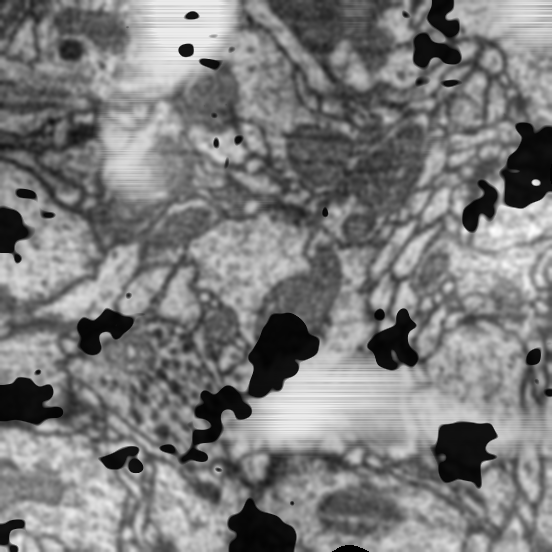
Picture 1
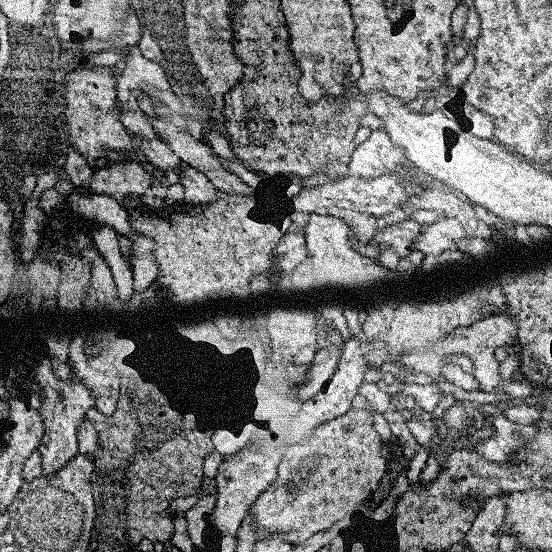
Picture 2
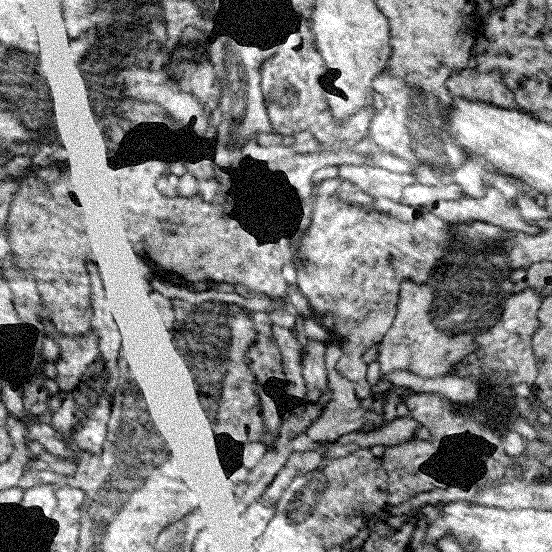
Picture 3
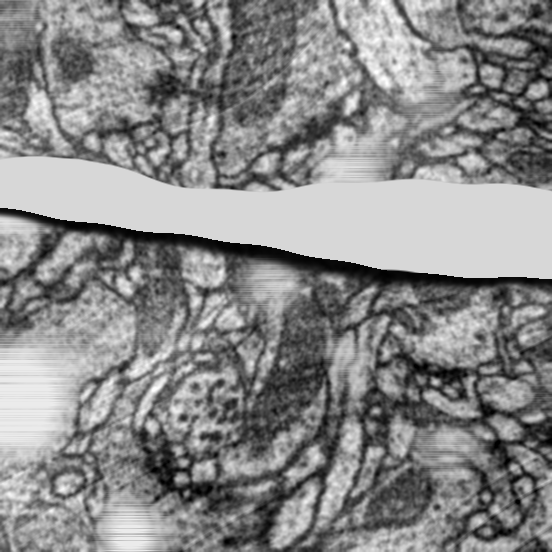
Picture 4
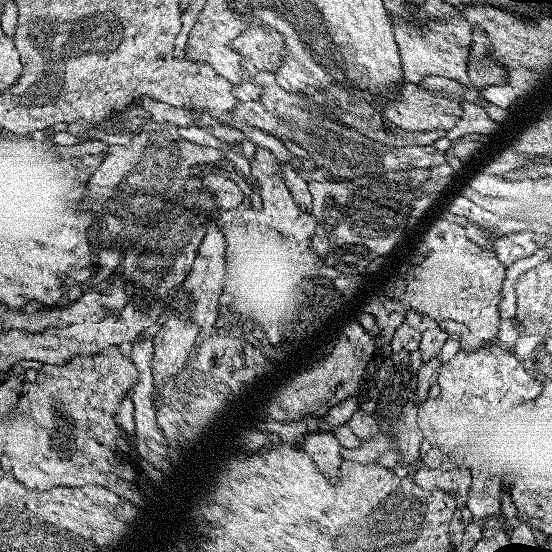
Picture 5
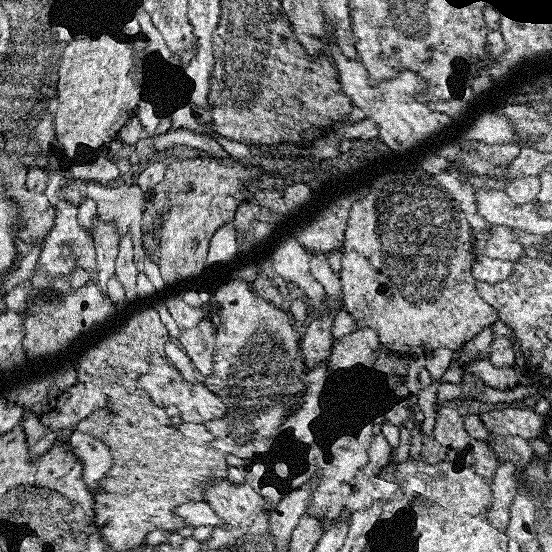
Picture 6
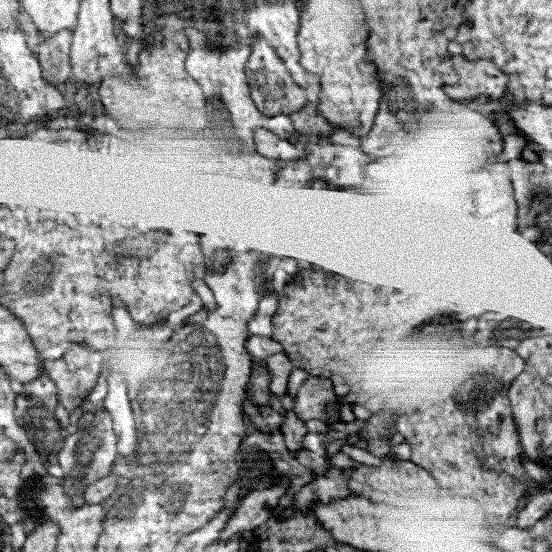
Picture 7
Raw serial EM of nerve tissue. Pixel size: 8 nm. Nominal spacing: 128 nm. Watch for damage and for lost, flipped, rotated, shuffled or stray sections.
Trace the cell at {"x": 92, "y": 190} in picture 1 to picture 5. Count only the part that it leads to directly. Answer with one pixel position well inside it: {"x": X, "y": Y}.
{"x": 69, "y": 164}

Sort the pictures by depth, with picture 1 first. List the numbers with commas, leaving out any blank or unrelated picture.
1, 5, 4, 6, 2, 3, 7

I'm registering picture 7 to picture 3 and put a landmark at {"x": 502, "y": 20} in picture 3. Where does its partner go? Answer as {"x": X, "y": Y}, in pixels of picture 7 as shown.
{"x": 481, "y": 10}

